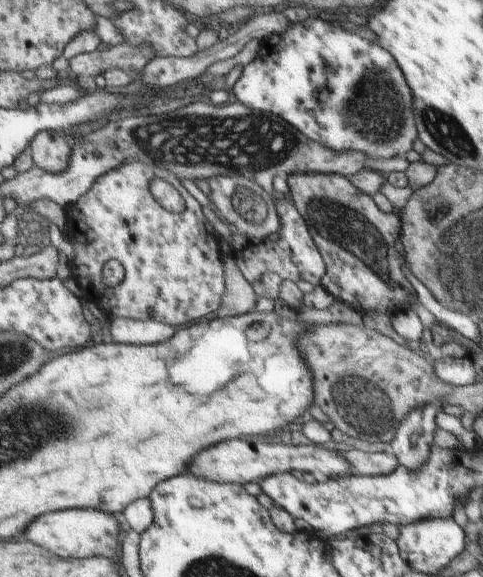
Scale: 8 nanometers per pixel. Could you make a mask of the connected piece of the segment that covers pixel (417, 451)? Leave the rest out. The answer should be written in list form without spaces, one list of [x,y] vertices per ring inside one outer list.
[[[435,403],[417,408],[398,425],[398,435],[391,441],[389,451],[398,459],[399,466],[417,472],[430,460],[435,445],[435,418],[442,411],[441,405]]]

